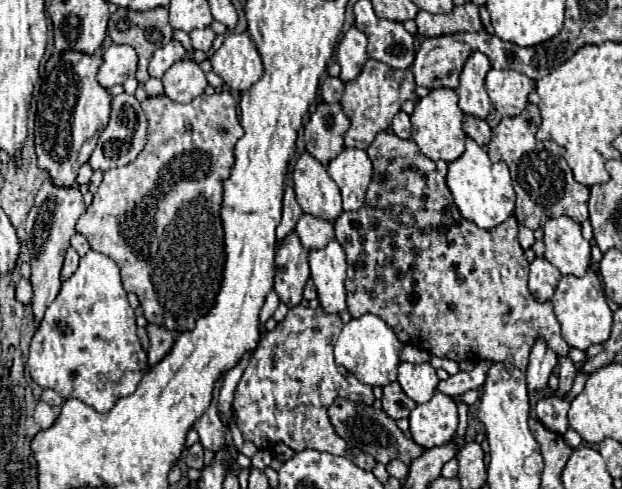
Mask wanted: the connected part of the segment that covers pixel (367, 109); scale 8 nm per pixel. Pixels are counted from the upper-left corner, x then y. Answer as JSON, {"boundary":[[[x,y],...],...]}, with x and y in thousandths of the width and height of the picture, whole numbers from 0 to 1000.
{"boundary":[[[592,121],[588,133],[582,137],[579,153],[566,166],[556,170],[553,194],[550,194],[550,219],[553,231],[563,239],[566,260],[559,264],[553,280],[556,301],[576,301],[576,305],[592,305],[592,297],[601,288],[601,276],[611,268],[621,268],[633,243],[633,235],[643,227],[650,207],[672,207],[675,198],[669,194],[669,170],[666,153],[659,141],[627,141],[624,133]]]}

